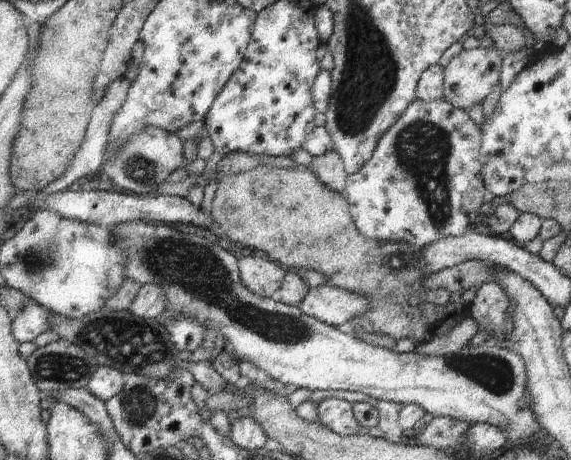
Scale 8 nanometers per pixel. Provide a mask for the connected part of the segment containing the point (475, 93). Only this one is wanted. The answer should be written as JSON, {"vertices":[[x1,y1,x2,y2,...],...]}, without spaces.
{"vertices":[[477,47,471,50,461,50,459,55,452,57,449,63,442,68,443,85,442,95,445,101,463,111,476,104,482,103,490,91,499,86,499,71,503,60,503,53,497,47]]}

